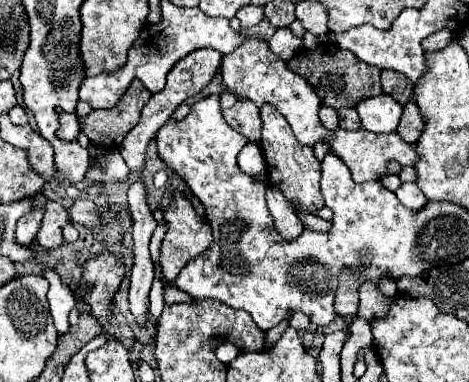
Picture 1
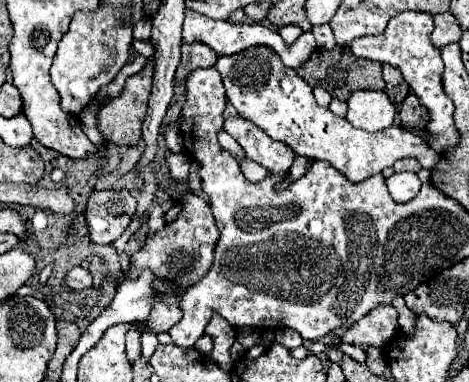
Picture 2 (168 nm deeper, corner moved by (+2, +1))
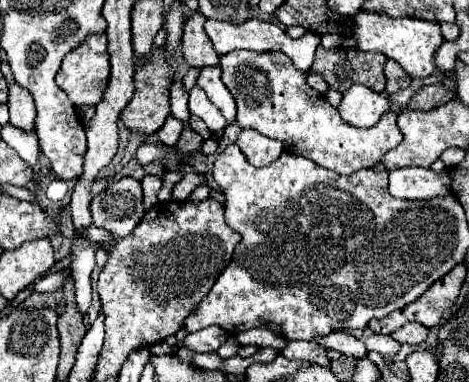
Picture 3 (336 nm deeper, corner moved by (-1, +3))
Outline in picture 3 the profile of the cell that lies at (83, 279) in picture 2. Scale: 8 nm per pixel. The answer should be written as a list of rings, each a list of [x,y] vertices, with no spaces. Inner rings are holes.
[[[51,272],[51,274],[47,274],[47,276],[43,276],[41,280],[37,280],[37,282],[35,282],[35,286],[33,286],[33,292],[37,292],[37,294],[55,292],[55,290],[57,290],[57,288],[63,284],[63,280],[65,280],[65,274]]]

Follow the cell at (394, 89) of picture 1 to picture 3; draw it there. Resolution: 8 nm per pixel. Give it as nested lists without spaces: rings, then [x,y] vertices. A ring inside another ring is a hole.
[[[387,60],[383,72],[385,72],[385,80],[387,80],[387,90],[385,90],[387,94],[403,90],[411,84],[411,78],[407,76],[407,72],[395,60]]]

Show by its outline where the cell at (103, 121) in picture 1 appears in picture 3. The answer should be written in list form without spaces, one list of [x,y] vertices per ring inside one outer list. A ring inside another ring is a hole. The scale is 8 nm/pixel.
[[[155,50],[141,66],[135,70],[135,94],[131,102],[123,108],[121,120],[123,124],[137,134],[155,134],[169,116],[169,88],[173,84],[173,68],[167,64],[163,50]]]

